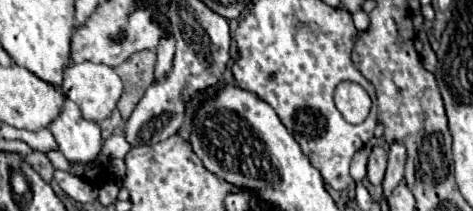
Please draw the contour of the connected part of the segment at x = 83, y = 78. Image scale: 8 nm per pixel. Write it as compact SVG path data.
M80 62L64 70L62 92L80 106L82 118L106 120L122 96L122 80L106 64Z

